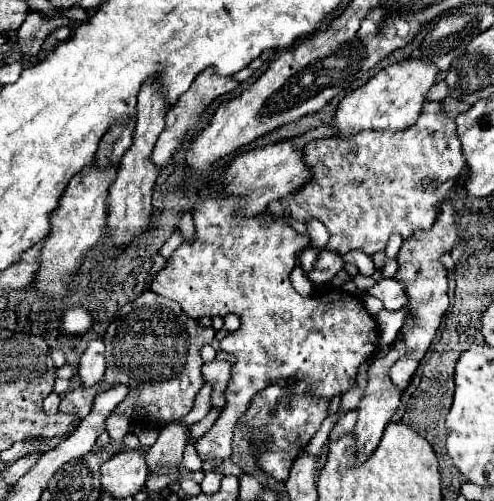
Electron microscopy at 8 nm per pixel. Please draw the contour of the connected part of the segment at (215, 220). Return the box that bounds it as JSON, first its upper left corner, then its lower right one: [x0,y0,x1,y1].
[151,197,379,479]

